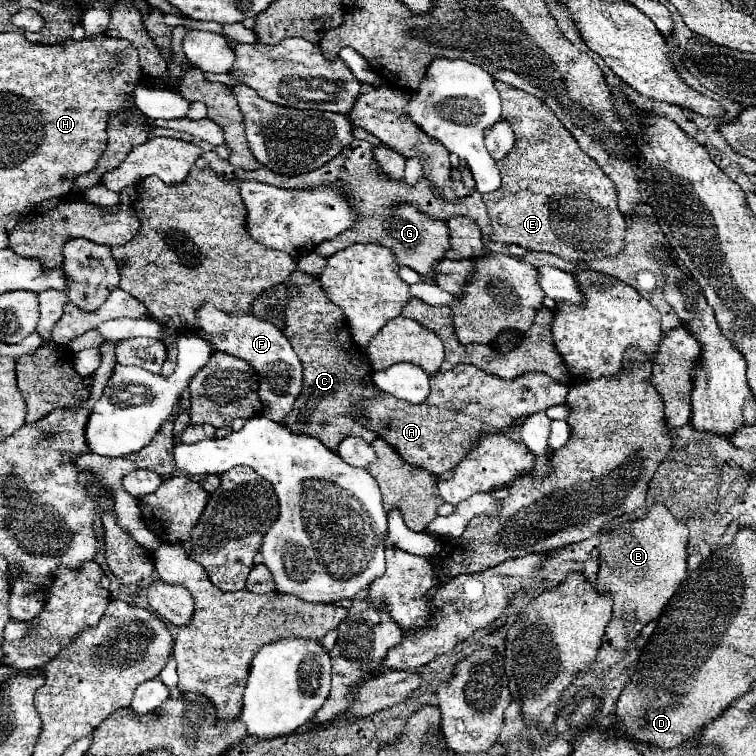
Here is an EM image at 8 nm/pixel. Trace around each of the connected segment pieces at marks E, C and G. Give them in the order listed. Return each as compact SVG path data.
M495 82L503 100L503 118L511 120L515 132L515 146L497 162L503 186L497 192L483 194L483 202L491 218L491 240L505 244L519 244L533 252L553 252L563 260L595 260L603 256L617 256L623 252L625 218L617 208L615 184L599 168L593 158L579 148L573 134L559 122L559 118L539 100L505 82Z
M293 272L285 284L291 290L291 300L287 306L283 334L301 358L303 392L295 400L291 414L287 414L283 424L287 424L293 432L321 440L329 450L337 450L339 442L347 436L359 436L365 442L373 442L377 438L375 432L363 424L363 418L355 418L355 412L359 410L359 402L377 396L381 390L375 388L371 380L373 368L367 360L363 360L361 366L353 364L359 346L349 334L343 310L327 298L323 288L319 288L319 282L309 274Z
M399 204L397 208L375 212L371 218L361 218L355 224L355 228L335 236L333 240L321 242L315 248L315 252L323 258L329 258L331 254L335 254L351 244L367 244L367 242L391 248L401 266L409 266L415 272L419 272L425 280L433 280L435 264L445 258L445 252L449 248L449 228L443 220L431 220L431 218L423 216L415 206L411 208L411 204Z

